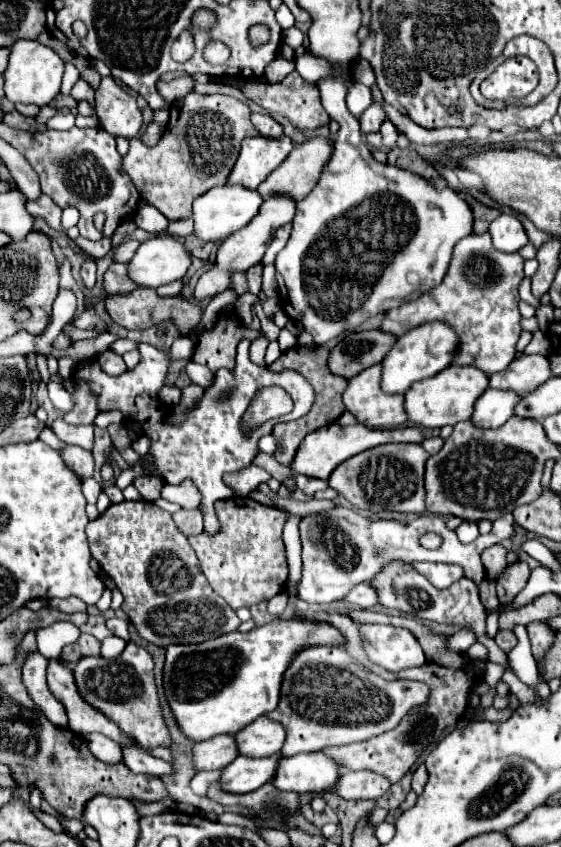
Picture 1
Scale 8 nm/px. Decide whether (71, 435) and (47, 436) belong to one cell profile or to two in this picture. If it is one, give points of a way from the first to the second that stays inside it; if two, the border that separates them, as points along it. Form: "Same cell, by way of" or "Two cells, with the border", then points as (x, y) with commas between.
Two cells, with the border (52, 428), (54, 430), (54, 433), (64, 443), (67, 443), (67, 445)

